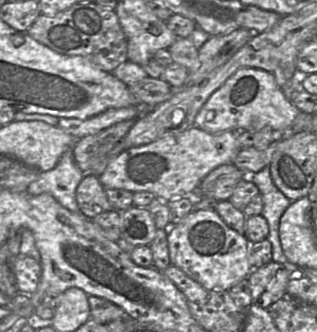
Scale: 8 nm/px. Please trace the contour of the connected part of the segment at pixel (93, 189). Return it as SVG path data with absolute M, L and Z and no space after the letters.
M94 175L83 177L76 190L76 200L80 212L89 219L114 209L107 198L105 187L99 177Z

